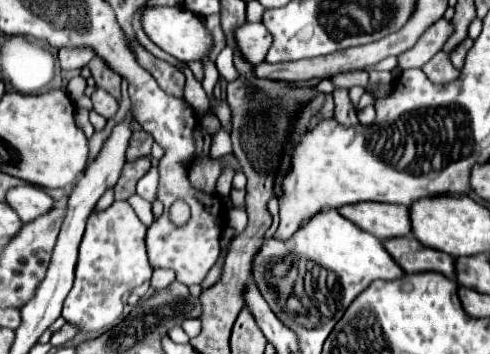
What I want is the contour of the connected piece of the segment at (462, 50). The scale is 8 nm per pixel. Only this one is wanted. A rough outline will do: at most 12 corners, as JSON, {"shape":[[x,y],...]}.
{"shape":[[466,37],[452,53],[450,61],[462,69],[466,53],[472,47],[472,39]]}

